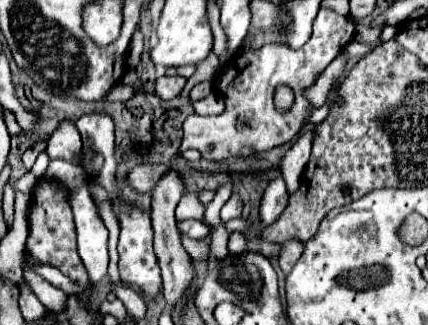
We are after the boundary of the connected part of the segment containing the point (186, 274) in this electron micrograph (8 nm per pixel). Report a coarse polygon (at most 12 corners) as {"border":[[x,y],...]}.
{"border":[[167,171],[151,189],[155,253],[165,301],[191,295],[191,257],[175,227],[183,181]]}

